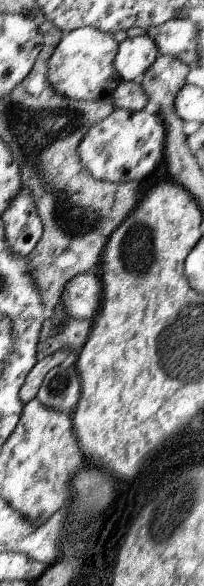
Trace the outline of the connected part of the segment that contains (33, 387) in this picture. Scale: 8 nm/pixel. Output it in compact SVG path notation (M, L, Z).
M59 350L51 355L39 357L32 370L26 375L24 384L19 390L19 397L24 405L37 398L37 392L39 391L43 378L52 367L66 364L73 359L68 352L66 350Z

